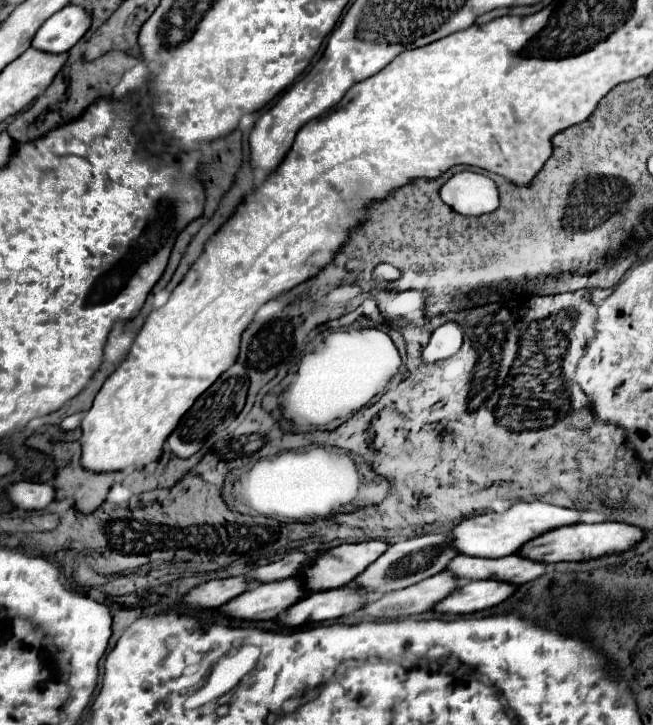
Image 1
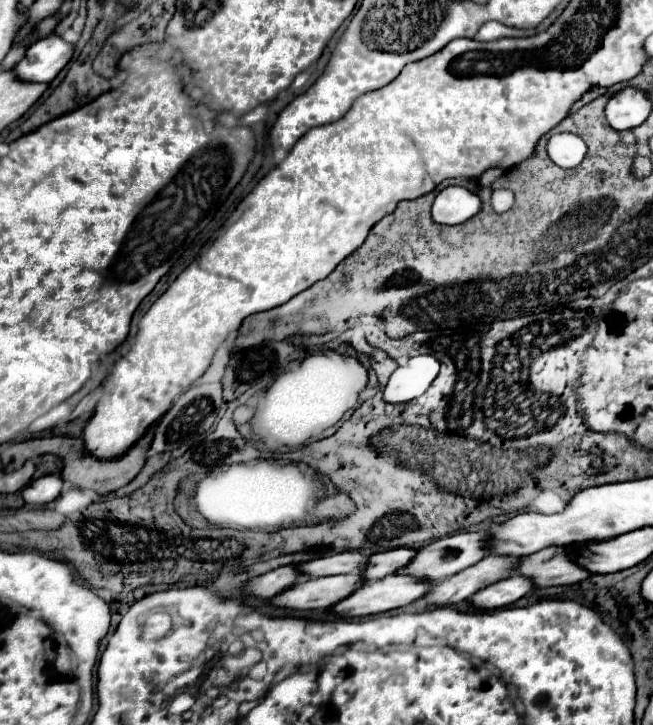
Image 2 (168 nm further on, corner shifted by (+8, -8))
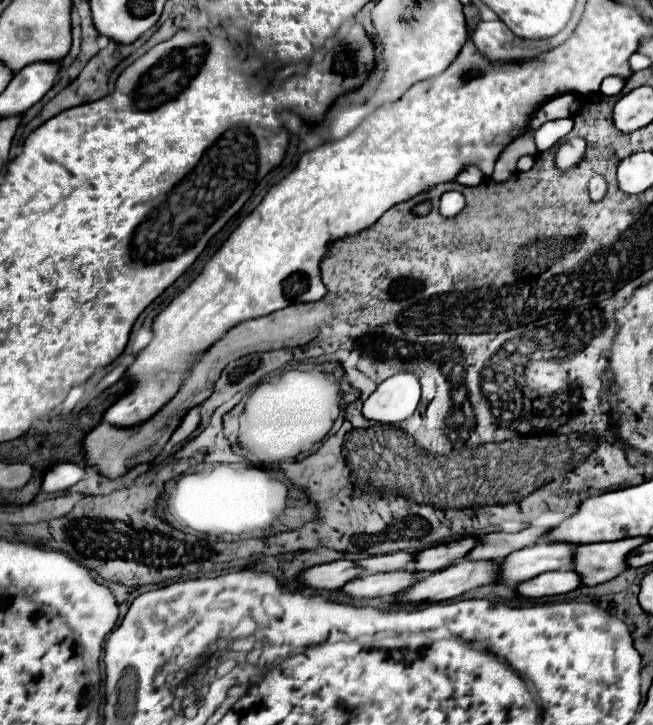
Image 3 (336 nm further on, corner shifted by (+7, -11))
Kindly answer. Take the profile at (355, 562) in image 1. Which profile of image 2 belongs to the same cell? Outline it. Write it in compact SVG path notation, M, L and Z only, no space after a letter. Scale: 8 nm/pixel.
M389 549L389 551L381 551L381 553L373 553L367 557L365 567L359 571L361 577L367 577L367 581L375 581L375 579L383 579L389 573L395 573L397 569L401 569L403 565L407 565L413 559L415 551L413 549Z

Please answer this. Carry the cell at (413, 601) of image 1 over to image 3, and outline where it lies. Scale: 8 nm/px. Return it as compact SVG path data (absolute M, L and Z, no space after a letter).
M546 542L512 552L500 562L502 582L524 582L542 572L570 570L574 562L574 544L568 542Z

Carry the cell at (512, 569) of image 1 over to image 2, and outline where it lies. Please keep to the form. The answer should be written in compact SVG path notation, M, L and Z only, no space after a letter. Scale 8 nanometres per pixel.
M547 547L539 553L521 557L517 573L529 577L535 587L571 585L591 575L589 571L581 569L577 563L569 559L565 547Z

